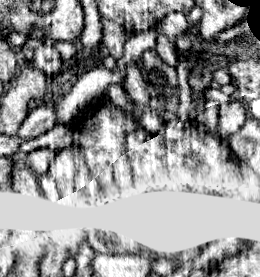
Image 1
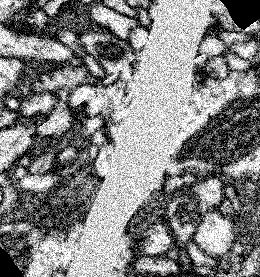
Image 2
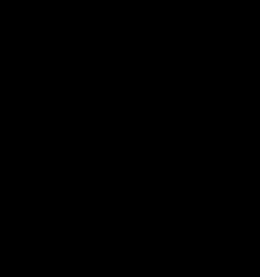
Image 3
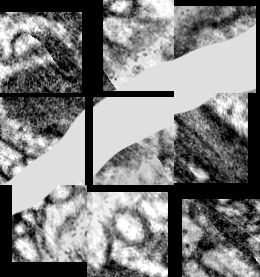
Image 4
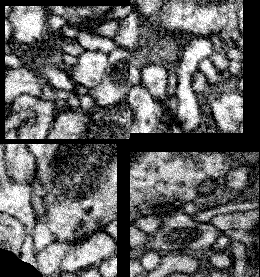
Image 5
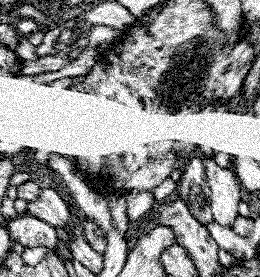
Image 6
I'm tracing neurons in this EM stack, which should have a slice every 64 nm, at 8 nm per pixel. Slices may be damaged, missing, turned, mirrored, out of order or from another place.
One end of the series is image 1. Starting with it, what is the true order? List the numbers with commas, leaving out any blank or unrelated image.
1, 6, 5, 2, 4

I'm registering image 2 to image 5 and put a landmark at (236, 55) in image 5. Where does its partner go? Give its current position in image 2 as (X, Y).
(20, 172)

